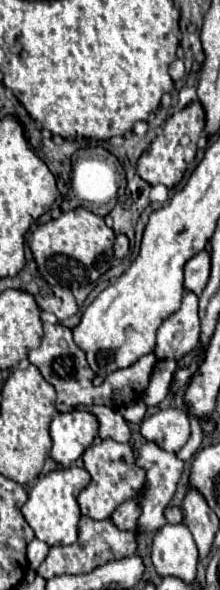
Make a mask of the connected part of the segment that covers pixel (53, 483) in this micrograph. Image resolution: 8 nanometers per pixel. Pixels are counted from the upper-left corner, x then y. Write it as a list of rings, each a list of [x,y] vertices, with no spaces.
[[[72,465],[68,469],[50,471],[48,475],[36,481],[32,491],[28,493],[28,501],[22,505],[22,513],[40,541],[54,547],[54,545],[72,545],[78,539],[78,521],[80,521],[78,493],[90,483],[90,479],[92,477],[86,469]]]

